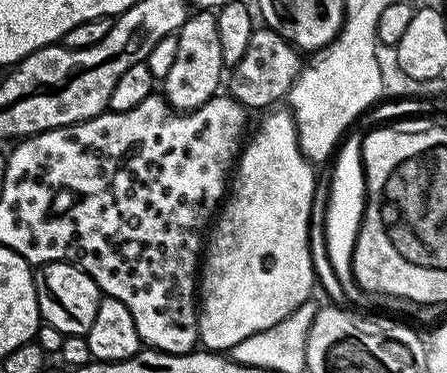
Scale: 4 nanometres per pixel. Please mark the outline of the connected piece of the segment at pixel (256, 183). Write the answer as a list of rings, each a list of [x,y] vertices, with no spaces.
[[[269,112],[260,130],[251,134],[250,140],[243,146],[242,152],[234,166],[234,176],[230,181],[230,188],[218,210],[218,216],[210,229],[210,236],[206,241],[206,248],[202,253],[202,272],[198,277],[198,316],[200,319],[199,344],[208,351],[231,351],[236,344],[249,339],[256,332],[264,332],[282,322],[304,301],[309,300],[312,294],[312,249],[308,246],[308,220],[312,217],[312,200],[316,197],[316,173],[313,162],[305,157],[300,150],[298,135],[296,134],[296,121],[291,112]]]

